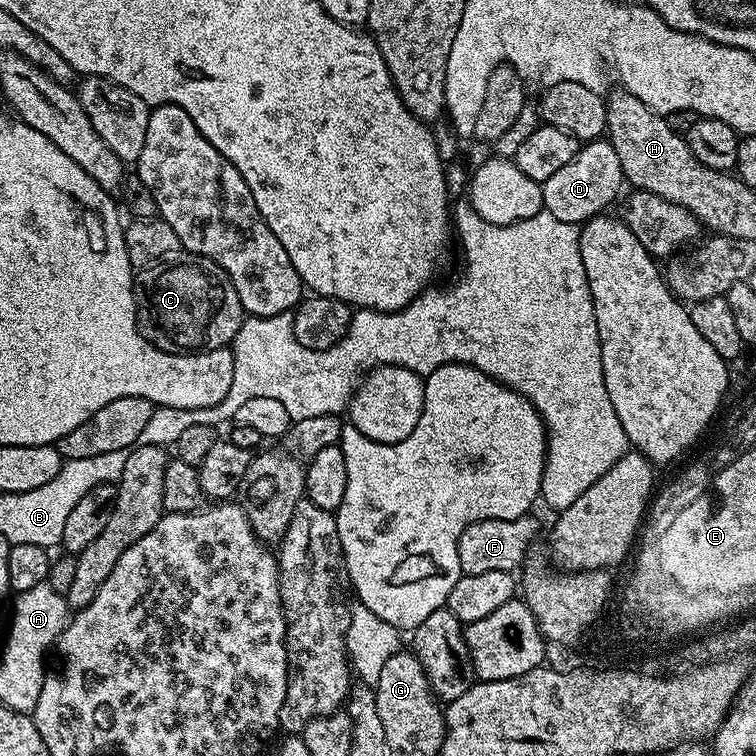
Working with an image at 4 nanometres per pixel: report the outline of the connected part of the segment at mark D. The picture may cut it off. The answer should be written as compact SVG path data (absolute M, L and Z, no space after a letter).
M606 138L589 140L562 166L562 170L550 174L542 182L543 209L554 214L559 221L583 225L584 221L593 216L601 215L616 200L620 187L625 187L626 181L622 162L618 162L618 154L614 154L614 146Z

